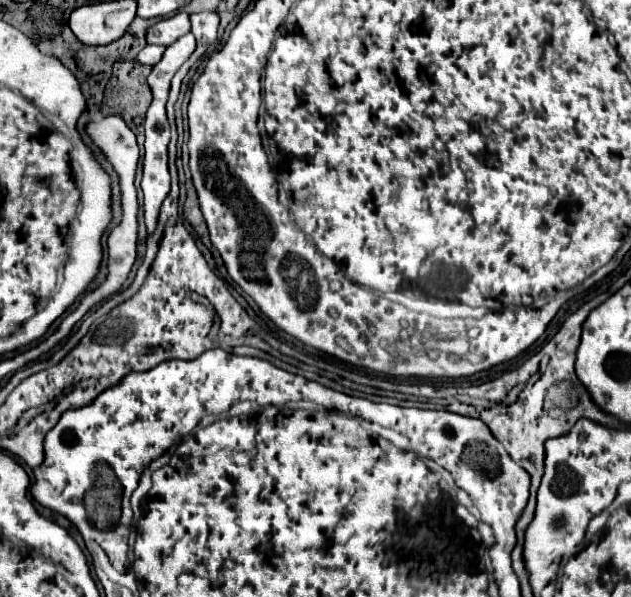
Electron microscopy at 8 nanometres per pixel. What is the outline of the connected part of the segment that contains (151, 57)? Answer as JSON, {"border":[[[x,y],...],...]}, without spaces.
{"border":[[[145,45],[141,49],[141,53],[137,55],[137,61],[143,63],[143,65],[151,65],[153,67],[155,63],[161,61],[163,53],[165,53],[165,47],[163,45]]]}

